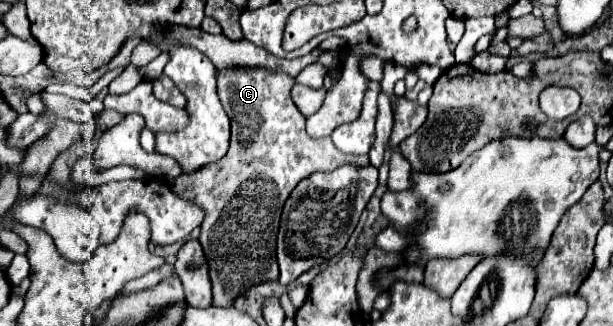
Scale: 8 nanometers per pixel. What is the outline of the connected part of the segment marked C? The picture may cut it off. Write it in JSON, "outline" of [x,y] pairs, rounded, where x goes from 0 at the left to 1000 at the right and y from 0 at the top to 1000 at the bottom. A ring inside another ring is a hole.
{"outline":[[[372,206],[356,230],[356,298],[378,371],[378,433],[369,482],[320,531],[277,555],[277,580],[316,617],[336,653],[326,745],[343,813],[349,936],[375,942],[401,887],[454,856],[450,715],[463,617],[496,543],[512,525],[545,525],[555,506],[600,506],[597,475],[555,469],[538,426],[509,426],[496,402],[496,353],[483,334],[473,279],[480,242],[427,206]],[[431,549],[447,580],[398,580],[408,555]]]}

